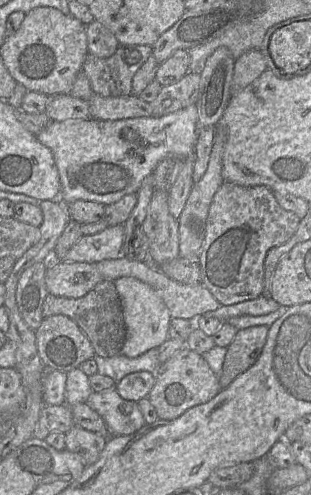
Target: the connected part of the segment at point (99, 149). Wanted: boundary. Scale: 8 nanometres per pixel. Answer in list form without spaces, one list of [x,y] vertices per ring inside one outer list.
[[[196,104],[160,117],[135,117],[119,120],[70,119],[51,121],[36,135],[52,153],[58,169],[61,190],[60,201],[69,205],[76,200],[86,200],[109,205],[126,194],[136,193],[144,179],[151,175],[160,161],[175,157],[186,159],[193,153],[198,134]]]

